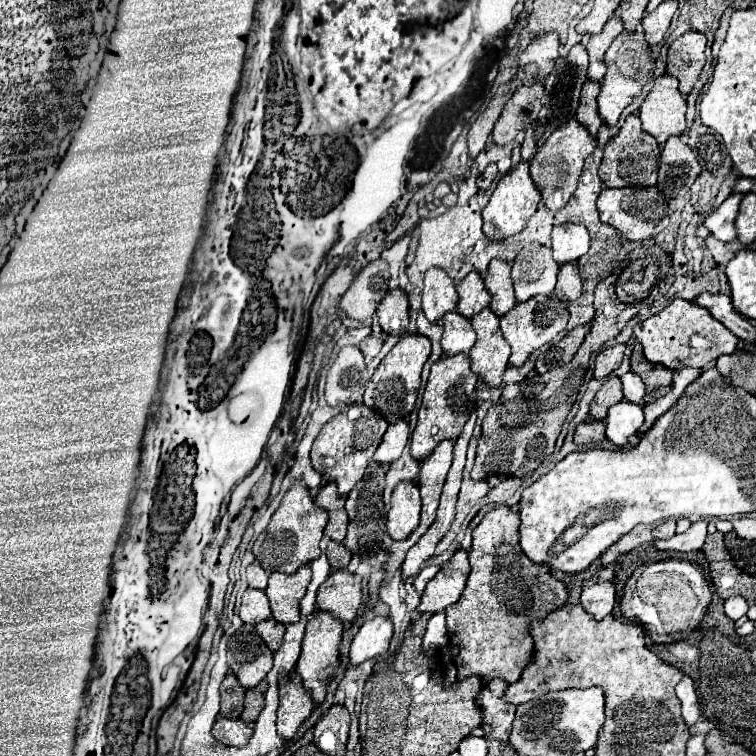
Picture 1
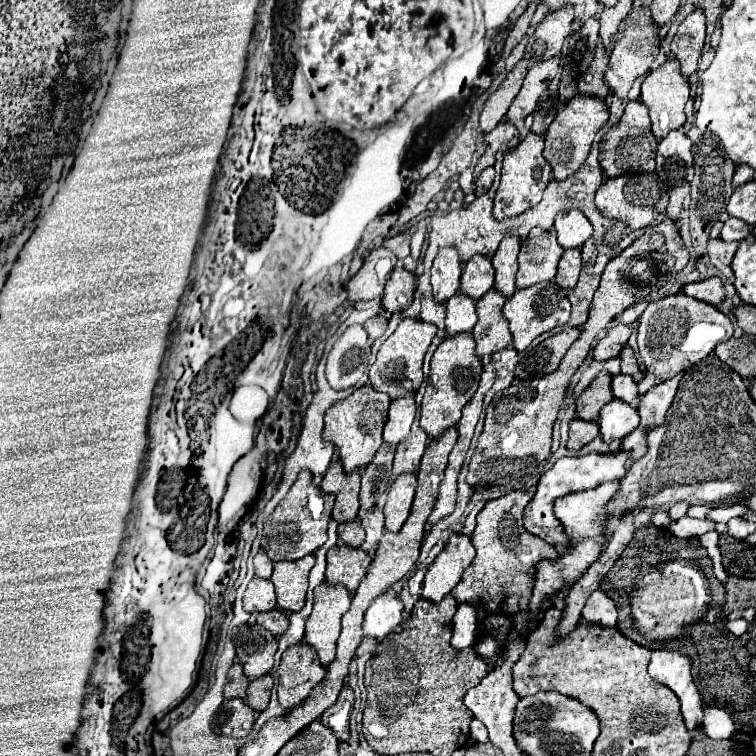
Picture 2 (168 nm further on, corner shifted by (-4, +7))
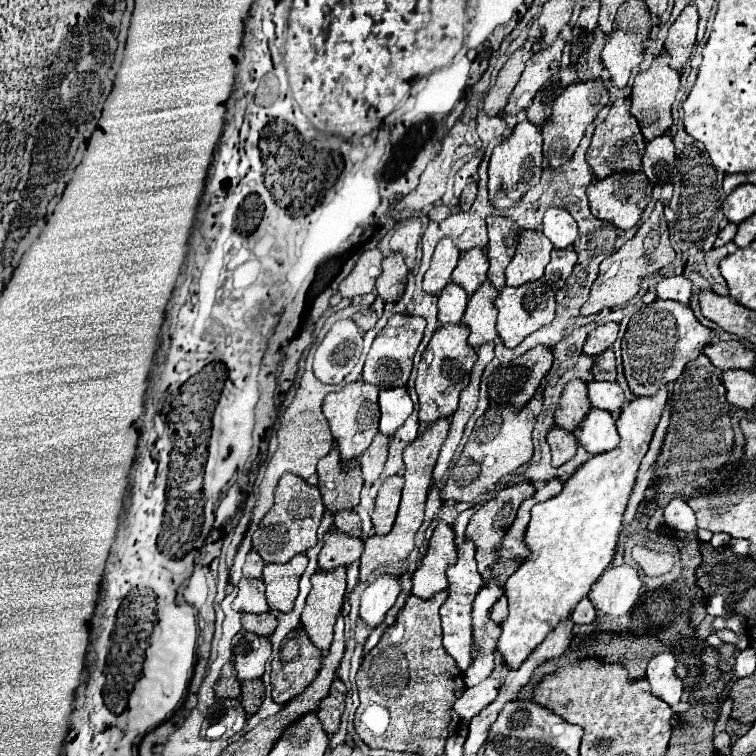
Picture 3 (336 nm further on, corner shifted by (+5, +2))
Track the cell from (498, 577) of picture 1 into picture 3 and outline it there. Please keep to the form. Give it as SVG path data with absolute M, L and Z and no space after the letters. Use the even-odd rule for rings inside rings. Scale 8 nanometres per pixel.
M519 482L519 484L513 484L513 486L507 486L503 488L495 498L491 498L487 504L483 504L469 520L469 526L467 526L467 532L465 536L471 538L477 546L477 552L475 552L475 558L477 558L477 564L479 564L479 572L483 574L485 580L491 578L491 574L499 576L499 582L503 586L503 582L509 578L509 574L515 572L515 568L521 564L521 562L495 562L495 546L499 544L499 538L503 538L503 534L509 530L511 522L515 520L515 514L517 514L517 508L523 500L527 500L529 496L535 494L535 488L531 482Z

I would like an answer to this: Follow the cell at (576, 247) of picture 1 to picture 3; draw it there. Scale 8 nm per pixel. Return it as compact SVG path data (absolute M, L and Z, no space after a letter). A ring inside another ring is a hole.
M553 206L543 216L543 234L555 248L569 248L577 238L577 222L565 208Z

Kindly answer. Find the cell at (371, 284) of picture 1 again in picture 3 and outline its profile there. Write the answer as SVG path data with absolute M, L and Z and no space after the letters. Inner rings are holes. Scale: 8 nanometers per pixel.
M379 248L365 250L351 274L339 284L339 292L343 298L355 298L361 294L369 294L375 288L375 280L381 274L381 252Z

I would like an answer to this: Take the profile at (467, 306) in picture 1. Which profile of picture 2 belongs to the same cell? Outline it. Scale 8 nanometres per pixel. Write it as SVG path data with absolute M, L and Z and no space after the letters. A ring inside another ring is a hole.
M476 255L464 263L460 293L478 301L494 287L494 267L488 257Z

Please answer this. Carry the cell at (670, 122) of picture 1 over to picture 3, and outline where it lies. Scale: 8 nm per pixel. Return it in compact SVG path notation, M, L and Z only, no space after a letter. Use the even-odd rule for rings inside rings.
M663 52L659 54L649 70L645 72L639 72L633 80L633 92L631 92L631 114L637 118L639 122L639 128L643 132L643 138L649 142L661 134L665 134L671 126L671 104L675 100L675 94L677 94L677 88L679 88L679 72L673 70L669 66L669 54Z

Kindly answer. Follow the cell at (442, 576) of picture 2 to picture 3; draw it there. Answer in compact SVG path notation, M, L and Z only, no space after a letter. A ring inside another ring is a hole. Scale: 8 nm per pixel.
M439 522L431 540L427 554L423 556L419 568L413 574L413 594L419 598L431 598L435 592L447 588L447 566L455 562L455 532L449 524Z

